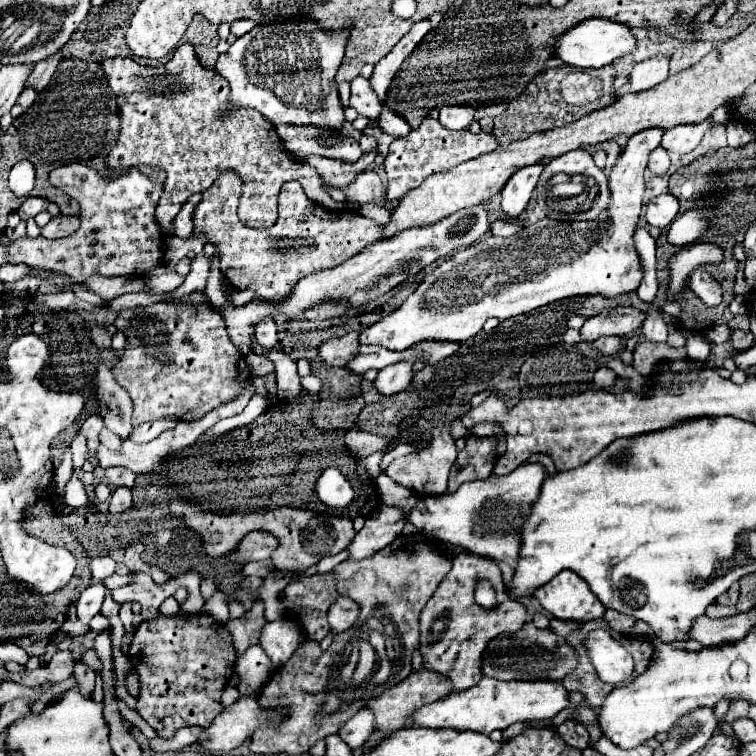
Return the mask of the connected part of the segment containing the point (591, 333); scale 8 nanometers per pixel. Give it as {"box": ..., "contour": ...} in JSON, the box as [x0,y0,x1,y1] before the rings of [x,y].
{"box":[581,308,645,342],"contour":[[[613,308],[599,312],[593,318],[587,318],[581,332],[585,342],[595,342],[601,336],[627,336],[635,332],[645,320],[645,312],[637,308]]]}

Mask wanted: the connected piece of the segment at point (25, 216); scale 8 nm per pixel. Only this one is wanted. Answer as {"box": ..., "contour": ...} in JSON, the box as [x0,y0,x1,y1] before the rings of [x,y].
{"box":[17,198,61,220],"contour":[[[25,198],[25,202],[21,204],[21,208],[17,210],[17,214],[21,216],[21,220],[29,220],[29,218],[33,218],[33,216],[37,216],[39,212],[43,212],[43,210],[47,210],[49,214],[53,214],[53,216],[57,216],[61,210],[59,210],[59,206],[55,206],[53,202],[49,202],[49,200],[45,200],[45,198]]]}

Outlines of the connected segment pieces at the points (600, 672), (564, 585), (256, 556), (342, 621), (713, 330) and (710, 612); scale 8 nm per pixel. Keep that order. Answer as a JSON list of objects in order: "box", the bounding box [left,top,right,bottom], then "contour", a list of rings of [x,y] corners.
[{"box":[583,630,633,684],"contour":[[[593,630],[583,640],[597,676],[609,684],[623,684],[633,672],[633,656],[605,630]]]},{"box":[535,570,607,624],"contour":[[[571,570],[559,572],[557,578],[547,582],[545,586],[541,586],[535,592],[535,598],[555,618],[571,620],[571,622],[579,622],[579,624],[603,618],[603,614],[607,610],[599,602],[599,598],[595,598],[595,594],[591,594],[587,582],[583,582]]]},{"box":[231,530,279,562],"contour":[[[257,530],[247,534],[239,542],[239,550],[231,554],[231,560],[235,562],[253,562],[253,560],[265,560],[273,554],[273,550],[279,546],[277,538],[269,532]]]},{"box":[329,596,359,634],"contour":[[[341,596],[329,610],[329,624],[333,628],[333,634],[349,630],[355,620],[359,618],[359,604],[347,596]]]},{"box":[707,324,731,344],"contour":[[[715,324],[707,329],[707,338],[713,342],[713,344],[723,344],[727,342],[731,336],[731,329],[727,324]]]},{"box":[705,603,738,618],"contour":[[[713,603],[707,607],[705,614],[711,618],[724,618],[733,616],[737,614],[737,612],[738,611],[735,606],[720,606],[716,603]]]}]

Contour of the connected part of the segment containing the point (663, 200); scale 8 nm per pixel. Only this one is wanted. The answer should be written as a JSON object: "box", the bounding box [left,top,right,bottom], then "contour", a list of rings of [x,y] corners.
{"box":[647,194,679,228],"contour":[[[659,194],[651,204],[647,204],[647,222],[657,228],[667,228],[679,212],[679,200],[673,194]]]}

